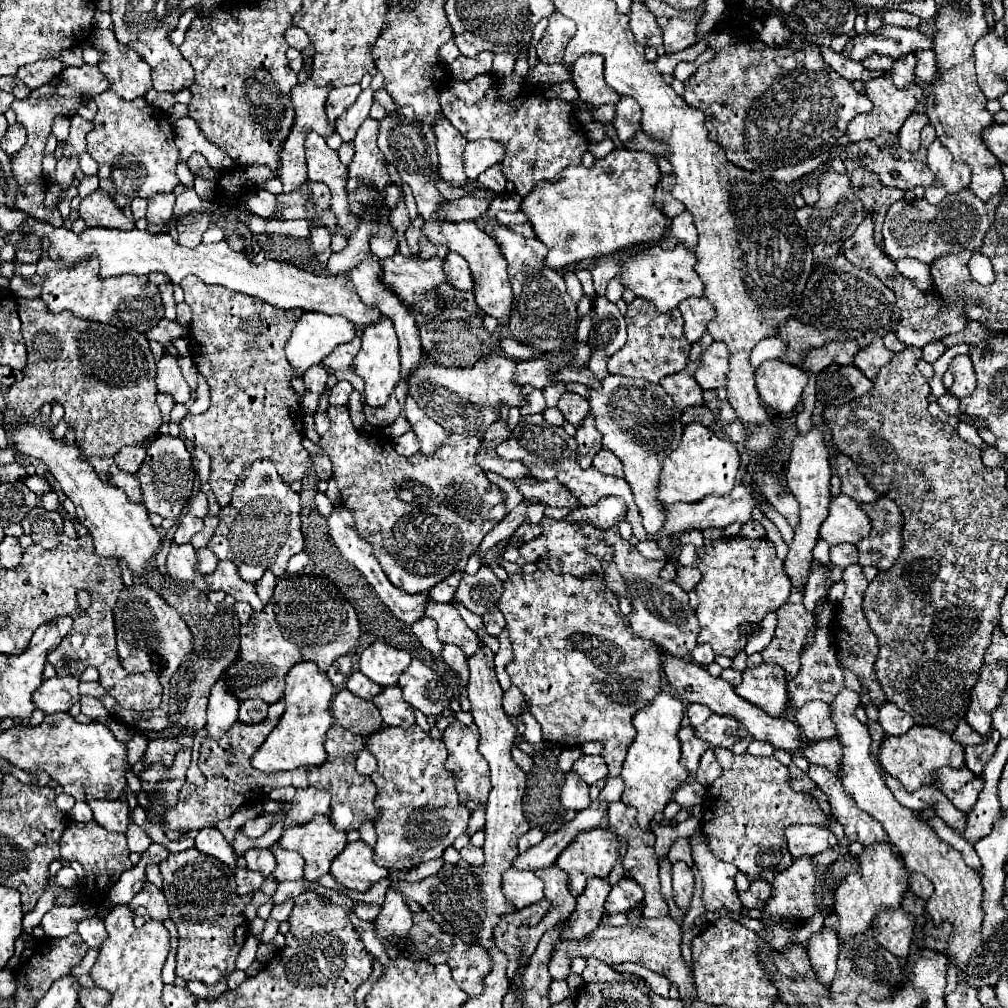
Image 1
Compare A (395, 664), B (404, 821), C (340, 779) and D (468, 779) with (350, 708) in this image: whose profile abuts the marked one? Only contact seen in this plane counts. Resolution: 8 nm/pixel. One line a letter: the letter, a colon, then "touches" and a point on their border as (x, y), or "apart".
A: apart
B: touches (373, 732)
C: touches (359, 734)
D: apart

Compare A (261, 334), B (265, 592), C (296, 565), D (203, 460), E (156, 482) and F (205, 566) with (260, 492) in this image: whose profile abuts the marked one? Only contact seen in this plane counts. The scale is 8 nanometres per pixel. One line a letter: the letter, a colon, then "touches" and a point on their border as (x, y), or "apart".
A: touches (246, 468)
B: touches (264, 572)
C: touches (289, 559)
D: apart
E: apart
F: touches (213, 553)

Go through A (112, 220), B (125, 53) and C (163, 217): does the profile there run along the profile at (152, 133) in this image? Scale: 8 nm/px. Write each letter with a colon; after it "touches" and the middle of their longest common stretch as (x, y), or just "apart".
A: touches (110, 198)
B: touches (121, 96)
C: touches (159, 193)

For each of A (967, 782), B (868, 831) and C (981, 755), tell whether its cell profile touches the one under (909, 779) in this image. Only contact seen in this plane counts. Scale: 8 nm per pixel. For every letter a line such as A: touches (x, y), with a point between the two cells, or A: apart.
A: touches (944, 766)
B: apart
C: touches (963, 756)

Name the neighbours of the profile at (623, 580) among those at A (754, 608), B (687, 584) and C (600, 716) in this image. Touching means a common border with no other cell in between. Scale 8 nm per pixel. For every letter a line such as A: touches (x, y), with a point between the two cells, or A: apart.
A: touches (698, 626)
B: touches (680, 586)
C: touches (584, 577)

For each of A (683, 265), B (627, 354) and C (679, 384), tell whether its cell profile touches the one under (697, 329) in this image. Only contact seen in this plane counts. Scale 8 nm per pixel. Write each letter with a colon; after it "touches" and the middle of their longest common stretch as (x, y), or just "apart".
A: touches (687, 297)
B: touches (682, 326)
C: apart

